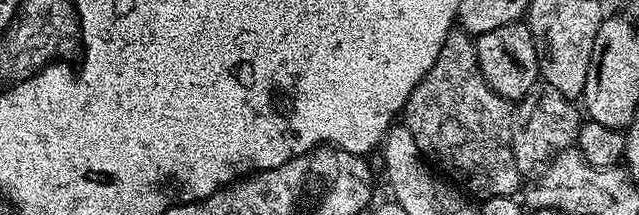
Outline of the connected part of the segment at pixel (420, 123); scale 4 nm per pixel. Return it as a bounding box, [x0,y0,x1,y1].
[404,31,520,198]

